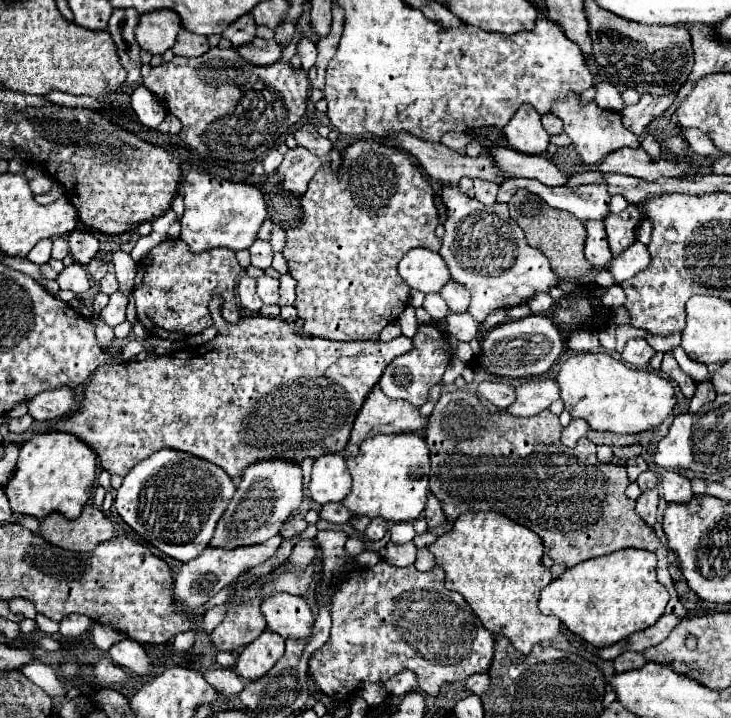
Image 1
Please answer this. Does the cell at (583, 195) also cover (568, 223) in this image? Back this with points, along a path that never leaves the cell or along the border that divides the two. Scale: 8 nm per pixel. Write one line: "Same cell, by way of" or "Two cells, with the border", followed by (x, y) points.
Two cells, with the border (508, 203), (518, 190), (526, 189), (541, 196), (550, 206), (567, 210), (569, 213), (574, 214), (585, 225)

